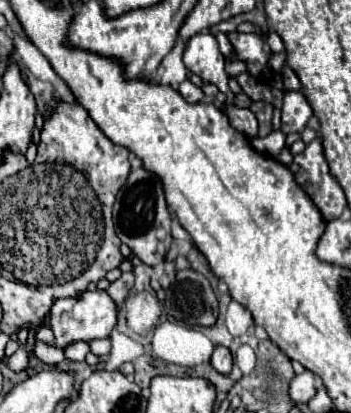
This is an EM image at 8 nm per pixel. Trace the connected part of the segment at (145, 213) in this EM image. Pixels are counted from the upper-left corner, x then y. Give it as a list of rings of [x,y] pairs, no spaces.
[[[136,169],[128,175],[126,185],[120,189],[114,203],[114,225],[122,243],[126,243],[134,255],[138,255],[146,265],[156,267],[164,261],[170,247],[170,213],[166,207],[164,191],[160,179],[146,169]]]

